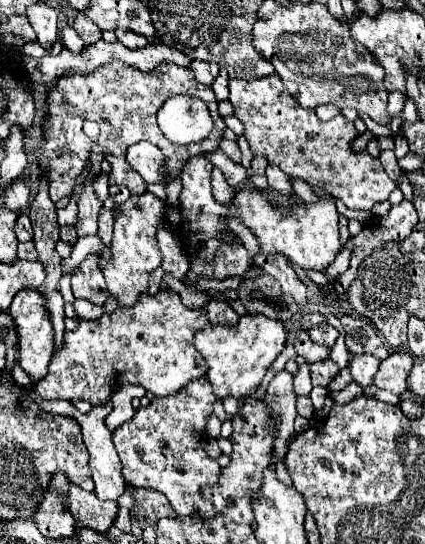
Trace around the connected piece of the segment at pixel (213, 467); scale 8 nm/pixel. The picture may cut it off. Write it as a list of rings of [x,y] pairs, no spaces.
[[[199,377],[199,379],[189,381],[181,391],[177,391],[177,395],[155,397],[147,407],[139,407],[131,421],[123,423],[119,429],[113,431],[113,443],[123,463],[121,471],[123,471],[125,481],[131,487],[145,487],[145,489],[155,489],[163,493],[179,517],[199,515],[201,519],[213,519],[215,515],[215,507],[209,503],[209,499],[203,497],[203,487],[217,487],[219,477],[221,477],[219,463],[211,459],[203,447],[205,419],[207,415],[213,413],[215,401],[217,397],[213,395],[209,381],[205,377]]]

